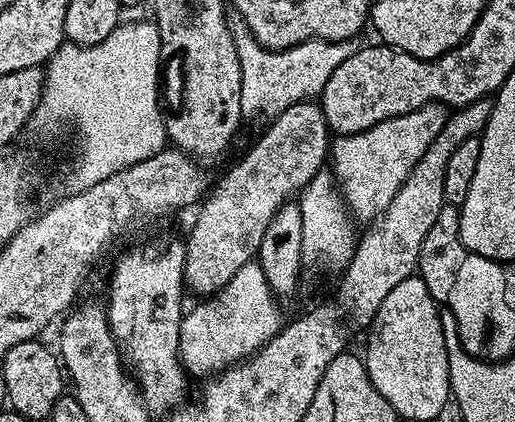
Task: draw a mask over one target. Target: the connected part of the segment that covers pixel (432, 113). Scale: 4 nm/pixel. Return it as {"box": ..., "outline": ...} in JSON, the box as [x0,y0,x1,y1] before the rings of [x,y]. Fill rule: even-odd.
{"box":[332,103,448,221],"outline":[[[429,103],[420,109],[416,109],[407,115],[392,117],[388,121],[380,121],[380,125],[372,125],[372,129],[361,131],[355,135],[340,135],[332,143],[332,163],[334,159],[334,175],[342,179],[342,195],[346,198],[346,203],[350,206],[350,211],[358,219],[373,221],[382,214],[382,211],[392,197],[408,181],[408,175],[420,157],[424,157],[424,151],[436,141],[440,129],[444,129],[448,118],[448,108],[444,103]]]}

